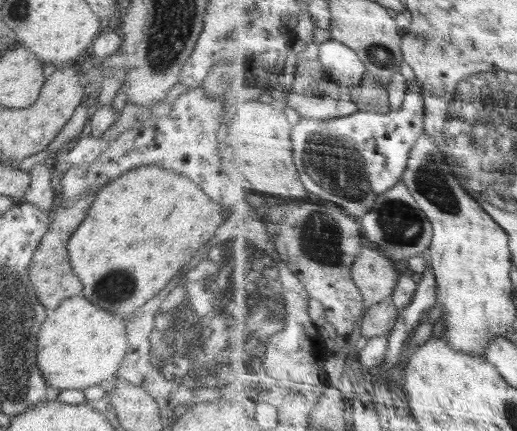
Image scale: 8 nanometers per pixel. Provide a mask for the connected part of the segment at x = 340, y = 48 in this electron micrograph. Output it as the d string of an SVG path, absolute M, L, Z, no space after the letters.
M330 38L320 44L319 61L325 65L328 78L349 89L363 83L368 67L350 45Z

